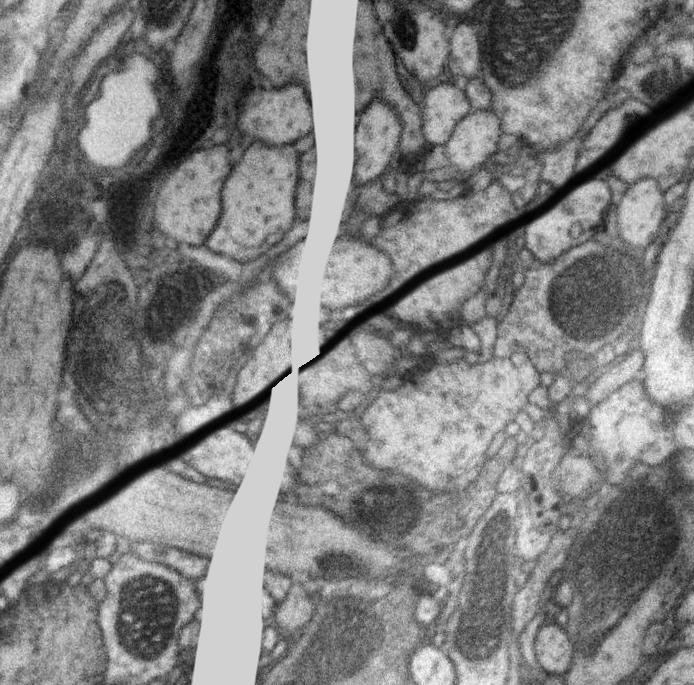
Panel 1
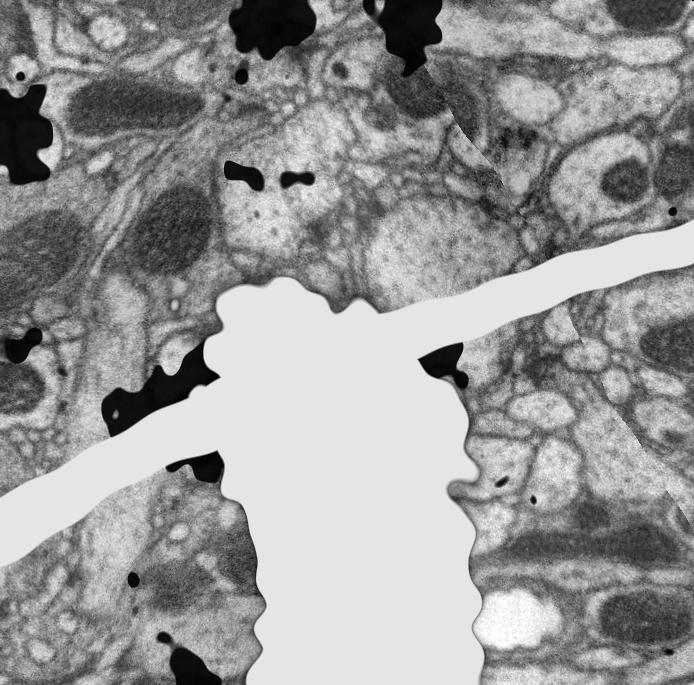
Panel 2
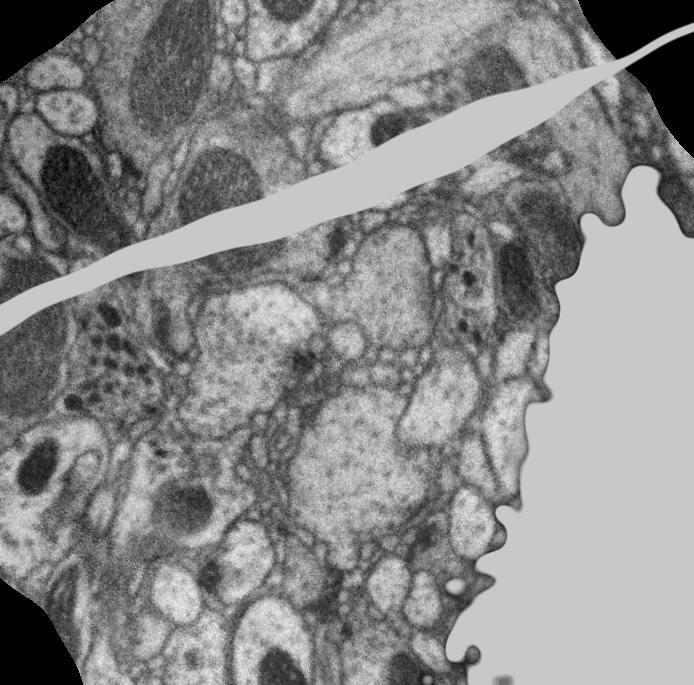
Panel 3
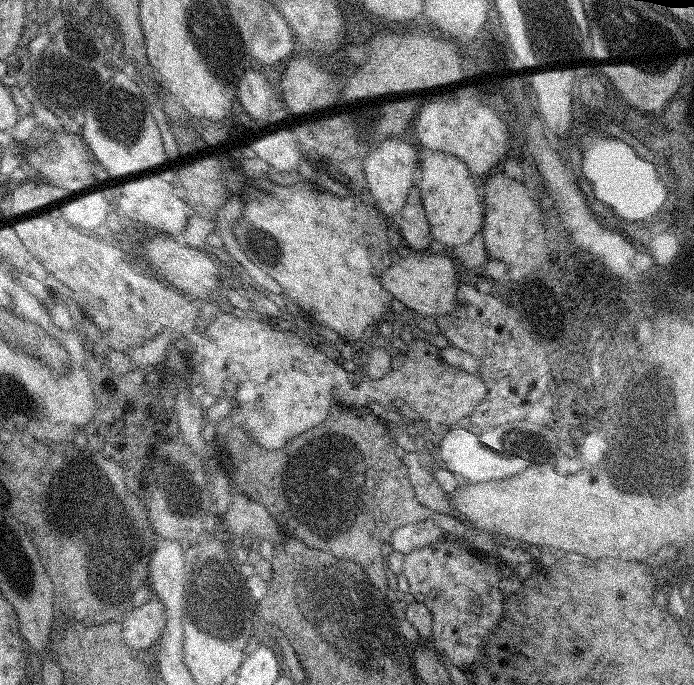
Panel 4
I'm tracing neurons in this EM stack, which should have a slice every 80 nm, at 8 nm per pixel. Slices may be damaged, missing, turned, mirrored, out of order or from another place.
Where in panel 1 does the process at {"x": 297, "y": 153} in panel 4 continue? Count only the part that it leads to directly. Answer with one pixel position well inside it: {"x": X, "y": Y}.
{"x": 476, "y": 139}

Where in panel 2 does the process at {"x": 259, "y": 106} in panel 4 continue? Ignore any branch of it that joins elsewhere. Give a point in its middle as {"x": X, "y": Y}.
{"x": 655, "y": 380}

